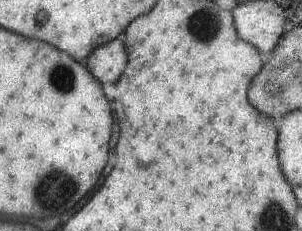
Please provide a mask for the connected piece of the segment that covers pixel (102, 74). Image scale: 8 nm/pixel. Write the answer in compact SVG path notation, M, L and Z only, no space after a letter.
M122 37L119 40L112 40L109 44L93 50L85 59L86 67L102 84L111 82L115 84L121 78L127 64L126 46L123 44Z

